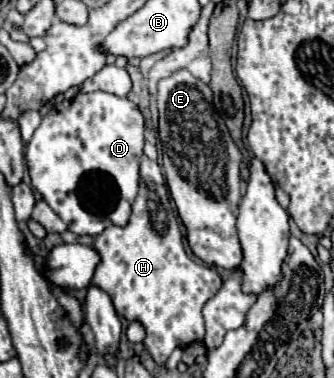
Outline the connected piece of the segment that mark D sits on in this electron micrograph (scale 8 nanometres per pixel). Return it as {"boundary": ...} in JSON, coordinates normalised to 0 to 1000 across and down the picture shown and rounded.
{"boundary":[[[317,241],[240,246],[222,262],[162,278],[126,315],[78,384],[78,426],[96,489],[120,505],[138,537],[186,574],[204,606],[228,622],[293,622],[323,595],[377,595],[389,542],[413,511],[413,442],[431,389],[431,310],[413,283],[377,257],[347,257]]]}

